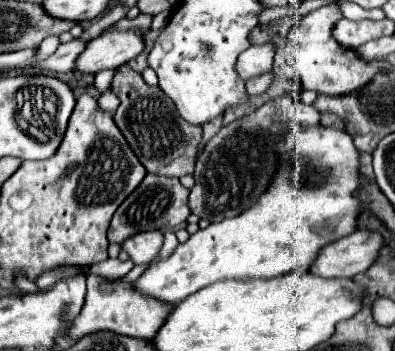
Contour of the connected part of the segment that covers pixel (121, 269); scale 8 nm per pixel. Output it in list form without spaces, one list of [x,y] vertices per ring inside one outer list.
[[[109,258],[109,260],[101,262],[101,264],[89,266],[87,272],[91,272],[91,274],[101,274],[101,276],[107,276],[107,278],[121,278],[121,276],[125,276],[133,266],[135,266],[135,264],[133,264],[131,260],[121,262],[121,260],[117,260],[117,258],[115,258],[115,260]]]

